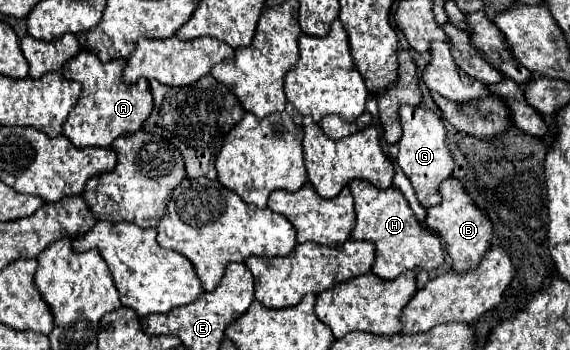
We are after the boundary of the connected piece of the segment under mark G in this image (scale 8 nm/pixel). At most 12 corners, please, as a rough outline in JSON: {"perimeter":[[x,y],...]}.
{"perimeter":[[403,105],[397,165],[425,209],[455,169],[435,111]]}

